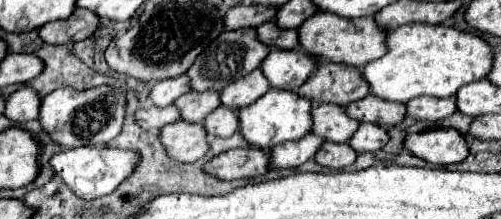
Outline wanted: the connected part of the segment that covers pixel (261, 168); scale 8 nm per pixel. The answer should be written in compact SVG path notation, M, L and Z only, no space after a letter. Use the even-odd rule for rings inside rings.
M237 148L227 150L207 162L205 172L221 178L221 180L237 180L237 178L257 178L269 172L269 152L261 148Z

